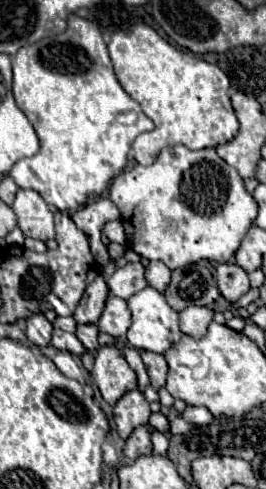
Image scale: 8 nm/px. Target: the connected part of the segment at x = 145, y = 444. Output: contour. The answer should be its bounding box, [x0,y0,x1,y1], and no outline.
[125,424,155,458]

